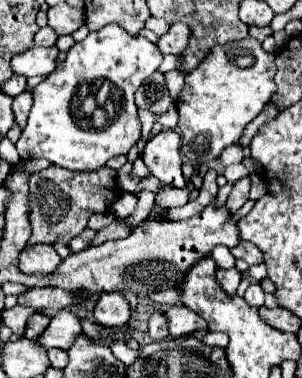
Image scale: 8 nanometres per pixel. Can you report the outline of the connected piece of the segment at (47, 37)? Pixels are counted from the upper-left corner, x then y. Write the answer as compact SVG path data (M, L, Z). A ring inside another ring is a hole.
M48 25L42 27L42 29L34 35L34 43L36 43L36 45L44 45L44 47L50 47L56 39L58 39L58 35L56 35Z

